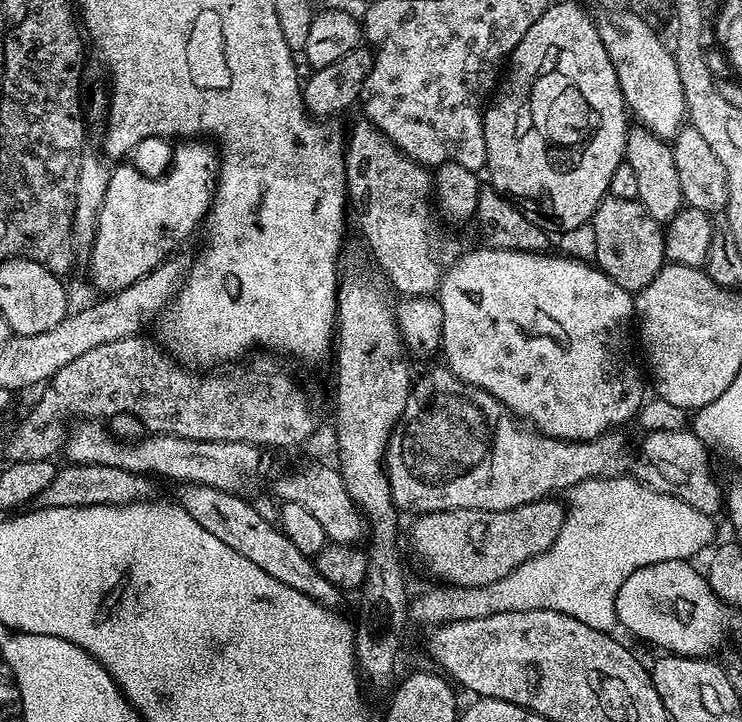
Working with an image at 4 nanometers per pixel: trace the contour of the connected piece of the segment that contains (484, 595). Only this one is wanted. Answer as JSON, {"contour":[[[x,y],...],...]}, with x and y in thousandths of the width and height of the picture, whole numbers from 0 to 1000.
{"contour":[[[849,657],[786,665],[764,677],[764,687],[760,727],[749,749],[735,765],[704,778],[698,789],[682,795],[682,801],[664,809],[648,814],[611,813],[598,817],[604,820],[574,821],[566,831],[566,853],[577,867],[605,864],[608,859],[655,856],[673,848],[747,845],[752,850],[768,850],[768,856],[779,856],[779,861],[790,861],[790,867],[801,873],[823,877],[825,868],[830,870],[833,864],[829,830],[833,828],[834,813],[849,795],[879,780],[931,777],[949,758],[953,760],[961,752],[960,741],[965,737],[960,727],[961,716],[935,706],[935,701],[925,701],[925,695],[903,684],[872,676],[864,665],[856,665]]]}

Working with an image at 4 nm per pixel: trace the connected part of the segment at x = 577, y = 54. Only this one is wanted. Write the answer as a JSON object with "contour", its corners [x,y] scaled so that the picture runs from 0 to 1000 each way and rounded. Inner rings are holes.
{"contour":[[[740,4],[739,12],[704,47],[704,58],[690,71],[682,89],[682,98],[662,134],[660,143],[652,152],[652,190],[655,191],[655,240],[660,248],[662,259],[667,260],[675,271],[694,283],[695,289],[720,313],[732,316],[740,324],[748,321],[771,321],[796,306],[798,298],[806,291],[815,271],[821,270],[819,259],[822,247],[827,247],[827,235],[833,235],[836,227],[842,226],[841,209],[844,208],[844,191],[849,176],[849,157],[846,145],[841,143],[838,119],[833,114],[833,102],[822,75],[809,51],[809,40],[805,29],[798,29],[798,22],[782,6],[749,6]]]}

